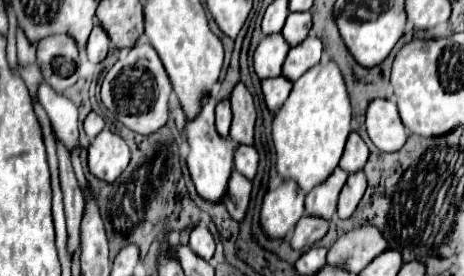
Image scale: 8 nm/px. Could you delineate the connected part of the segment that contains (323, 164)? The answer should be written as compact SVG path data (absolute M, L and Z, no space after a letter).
M320 63L312 67L308 75L302 75L272 121L278 175L286 181L294 179L304 193L310 193L314 187L324 183L342 157L344 143L350 133L350 117L350 99L336 63Z

